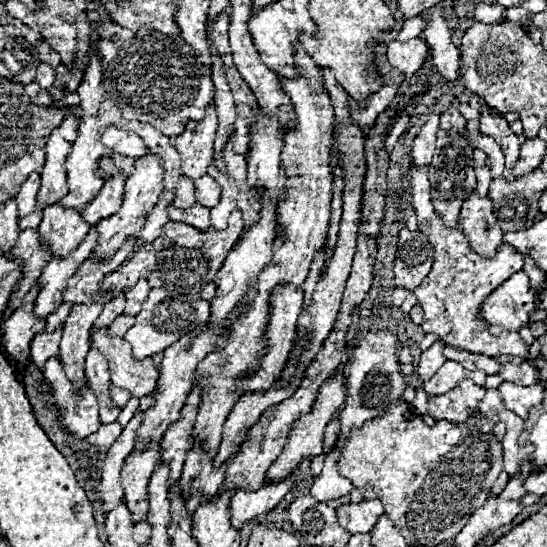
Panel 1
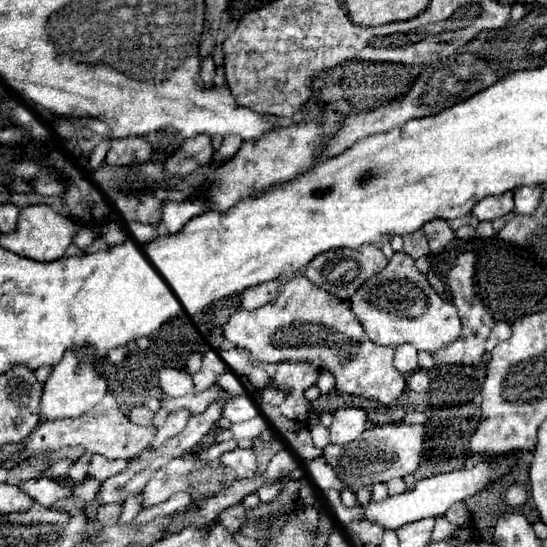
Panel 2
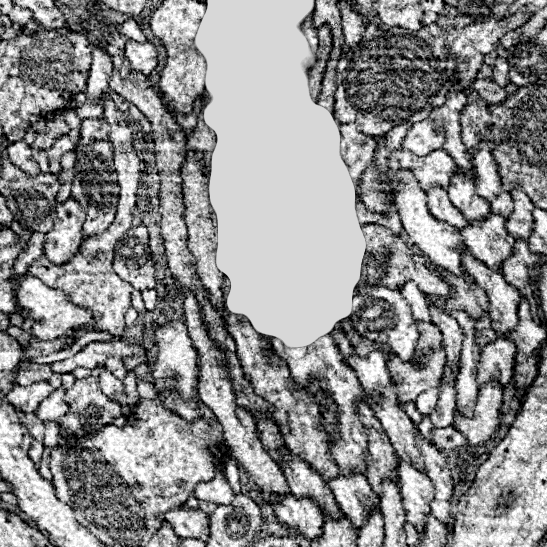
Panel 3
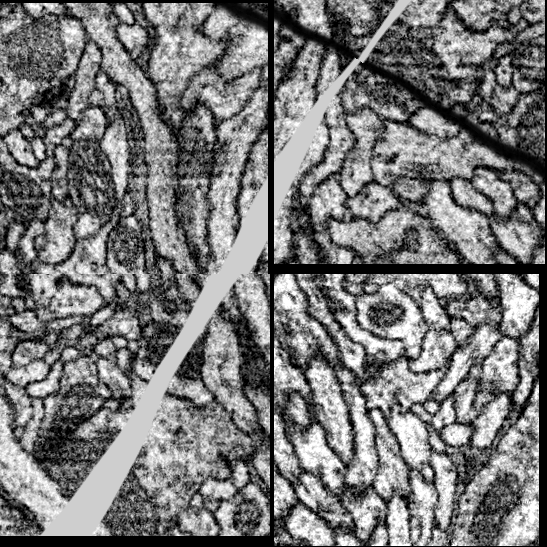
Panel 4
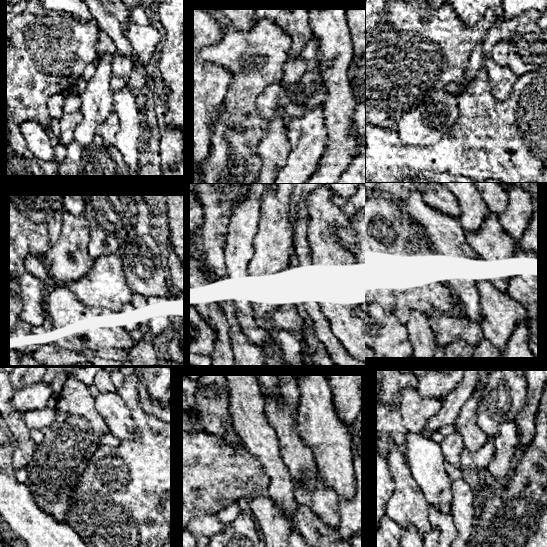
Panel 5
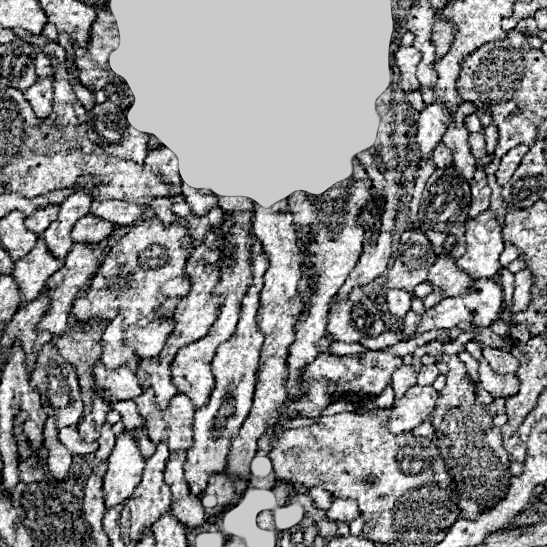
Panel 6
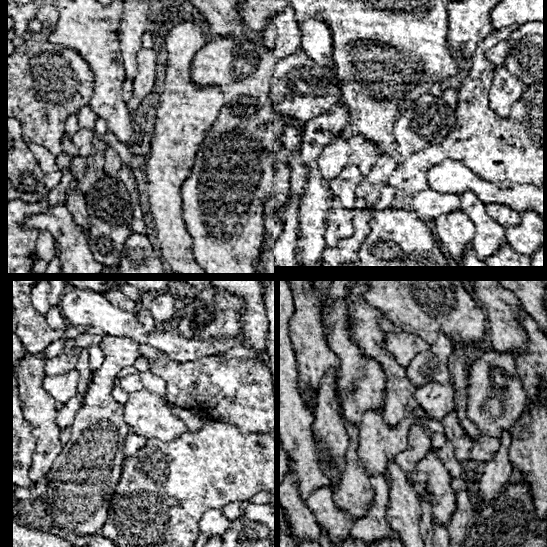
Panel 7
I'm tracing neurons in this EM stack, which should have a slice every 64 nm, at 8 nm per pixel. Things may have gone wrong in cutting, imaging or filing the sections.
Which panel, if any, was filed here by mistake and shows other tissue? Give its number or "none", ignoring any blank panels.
2

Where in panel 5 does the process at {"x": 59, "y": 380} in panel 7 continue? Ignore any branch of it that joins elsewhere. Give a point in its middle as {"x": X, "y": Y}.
{"x": 34, "y": 398}

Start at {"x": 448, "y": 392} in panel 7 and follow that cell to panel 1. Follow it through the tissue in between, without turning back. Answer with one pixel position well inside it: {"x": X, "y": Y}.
{"x": 121, "y": 324}

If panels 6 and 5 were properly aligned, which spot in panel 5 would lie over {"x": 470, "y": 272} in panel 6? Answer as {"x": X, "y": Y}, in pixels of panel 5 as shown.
{"x": 85, "y": 280}

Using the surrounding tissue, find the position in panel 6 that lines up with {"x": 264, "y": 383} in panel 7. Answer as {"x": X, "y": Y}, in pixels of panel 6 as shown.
{"x": 294, "y": 376}

